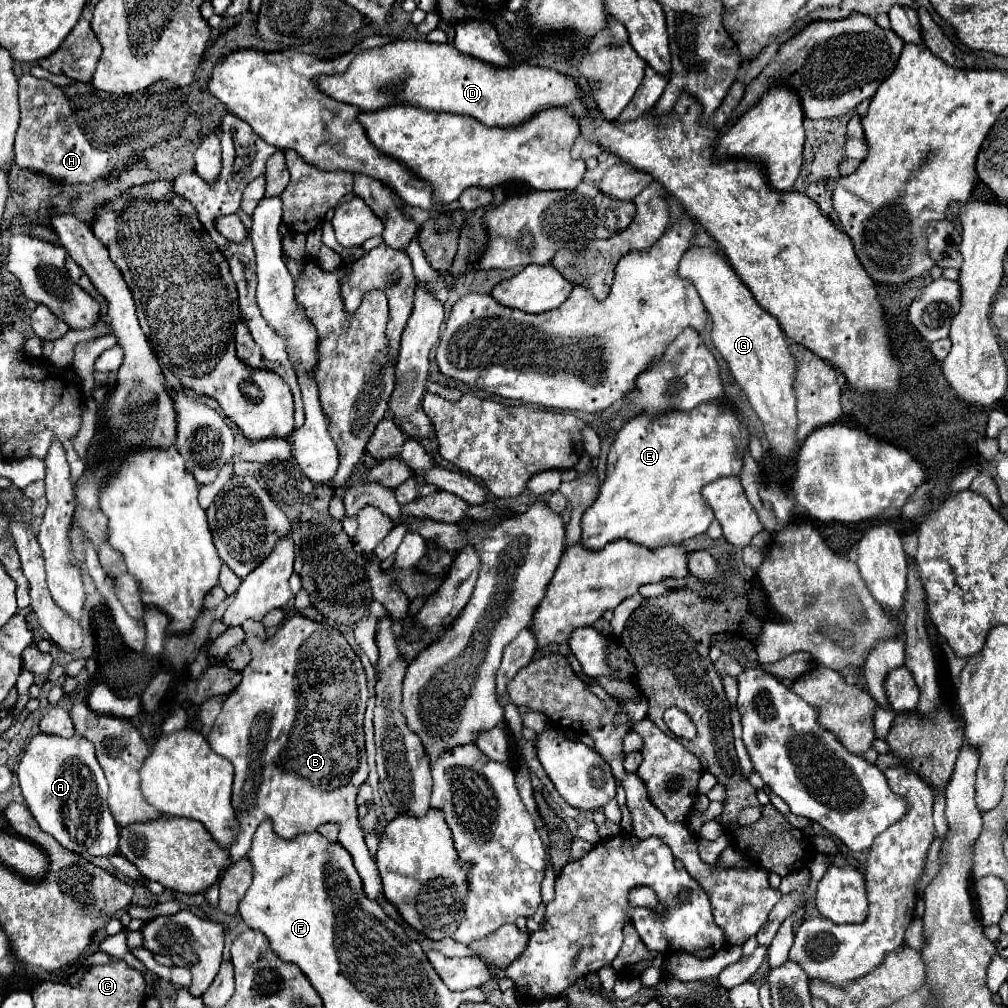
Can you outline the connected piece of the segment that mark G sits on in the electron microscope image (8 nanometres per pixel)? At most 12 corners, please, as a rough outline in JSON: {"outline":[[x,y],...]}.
{"outline":[[712,248],[694,282],[770,448],[800,450],[796,360],[778,320]]}

